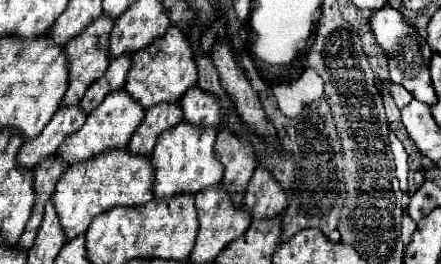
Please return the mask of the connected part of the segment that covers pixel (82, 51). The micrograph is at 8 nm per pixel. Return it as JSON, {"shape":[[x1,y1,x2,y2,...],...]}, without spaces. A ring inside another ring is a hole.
{"shape":[[99,16,95,24,87,26,87,30,67,42,65,54,69,62,69,88,61,100,61,106,79,104,85,90,105,74,109,66,107,46,111,28,113,20]]}

